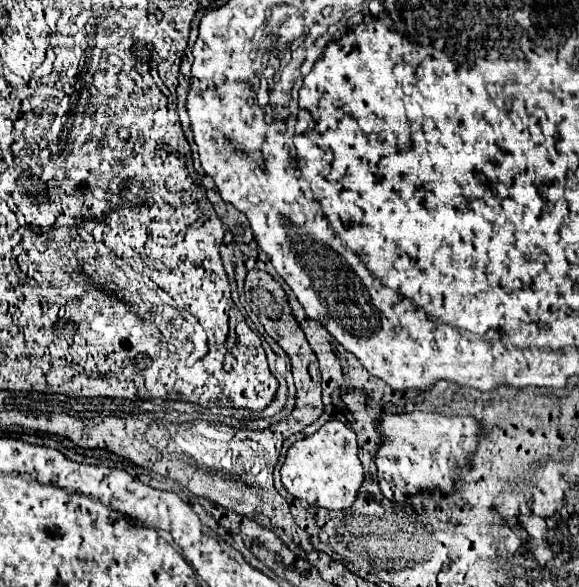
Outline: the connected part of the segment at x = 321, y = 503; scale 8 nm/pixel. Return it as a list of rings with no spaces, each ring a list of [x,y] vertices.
[[[326,421],[312,437],[292,443],[282,465],[282,485],[288,485],[286,491],[310,507],[348,509],[356,501],[362,481],[364,467],[358,459],[356,433],[340,421]]]

